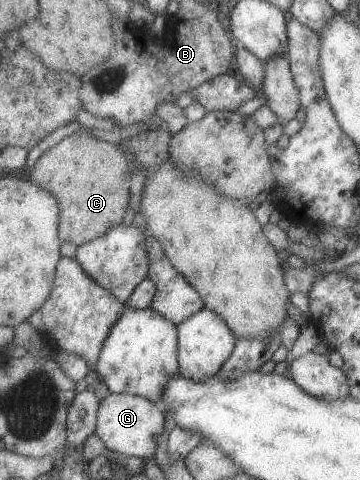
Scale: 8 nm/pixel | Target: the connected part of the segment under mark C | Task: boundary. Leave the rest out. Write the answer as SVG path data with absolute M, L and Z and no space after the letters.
M81 125L44 151L27 177L32 184L48 191L57 200L58 238L75 246L93 241L108 232L112 225L120 224L129 201L129 191L124 182L130 176L124 152L118 145L93 137L89 131Z

